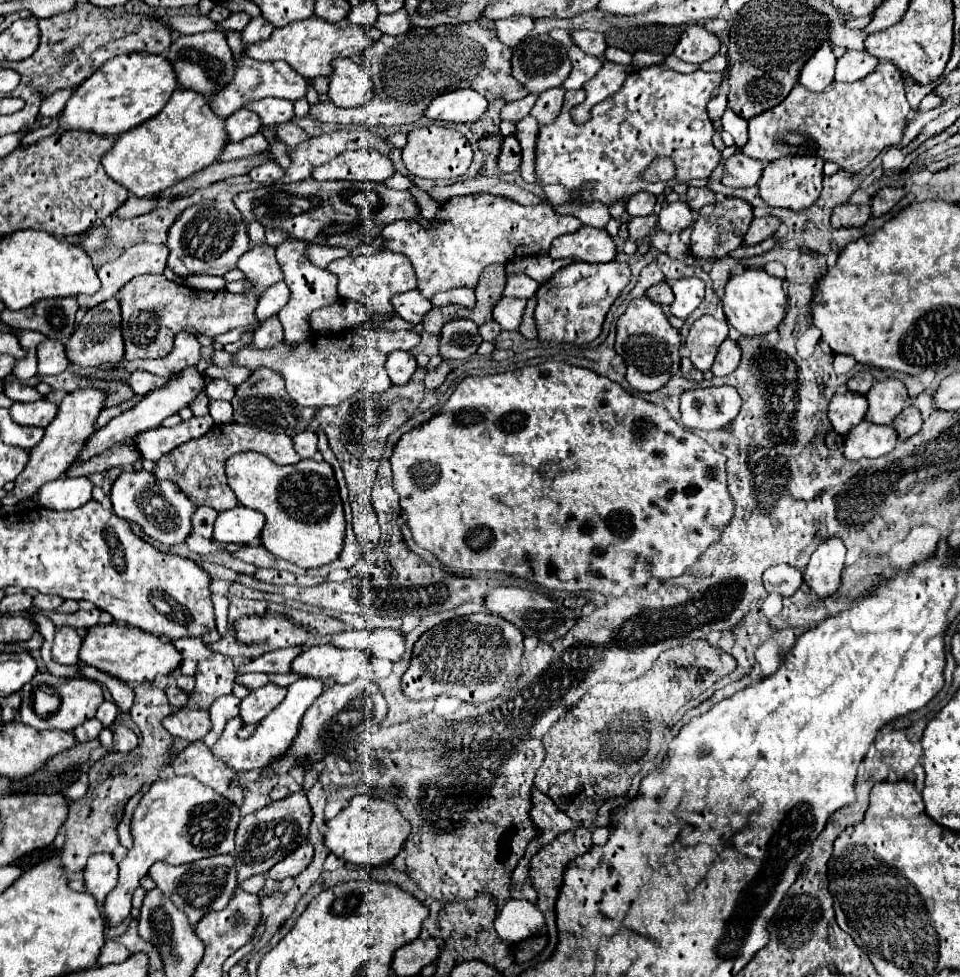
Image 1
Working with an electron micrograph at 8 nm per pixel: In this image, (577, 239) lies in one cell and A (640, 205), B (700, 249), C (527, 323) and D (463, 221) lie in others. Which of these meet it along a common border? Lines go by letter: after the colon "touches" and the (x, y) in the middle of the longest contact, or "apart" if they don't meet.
A: apart
B: apart
C: apart
D: touches (562, 234)

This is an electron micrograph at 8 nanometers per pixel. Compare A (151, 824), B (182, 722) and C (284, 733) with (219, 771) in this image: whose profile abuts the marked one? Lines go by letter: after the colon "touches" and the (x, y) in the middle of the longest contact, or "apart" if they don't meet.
A: touches (210, 787)
B: touches (193, 741)
C: touches (222, 759)

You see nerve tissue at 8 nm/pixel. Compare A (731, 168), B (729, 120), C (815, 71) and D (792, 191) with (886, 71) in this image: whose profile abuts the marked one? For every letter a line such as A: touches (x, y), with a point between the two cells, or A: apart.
A: touches (751, 157)
B: touches (748, 134)
C: touches (812, 90)
D: touches (797, 155)

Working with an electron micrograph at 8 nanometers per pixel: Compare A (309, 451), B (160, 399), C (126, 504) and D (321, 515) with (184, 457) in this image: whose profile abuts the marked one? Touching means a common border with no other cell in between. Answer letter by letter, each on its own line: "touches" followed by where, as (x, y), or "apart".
A: touches (295, 450)
B: apart
C: touches (177, 486)
D: touches (255, 452)

